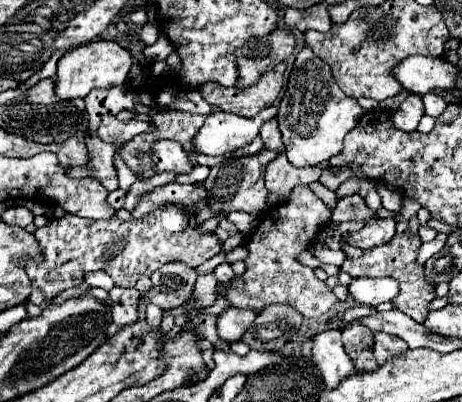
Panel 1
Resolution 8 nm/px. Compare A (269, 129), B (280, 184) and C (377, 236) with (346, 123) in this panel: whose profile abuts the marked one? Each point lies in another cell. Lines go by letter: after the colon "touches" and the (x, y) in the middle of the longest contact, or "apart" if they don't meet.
A: touches (280, 132)
B: touches (297, 166)
C: apart

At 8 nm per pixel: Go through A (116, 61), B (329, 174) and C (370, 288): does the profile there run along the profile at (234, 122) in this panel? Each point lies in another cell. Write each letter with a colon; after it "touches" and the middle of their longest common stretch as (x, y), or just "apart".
A: apart
B: apart
C: apart

